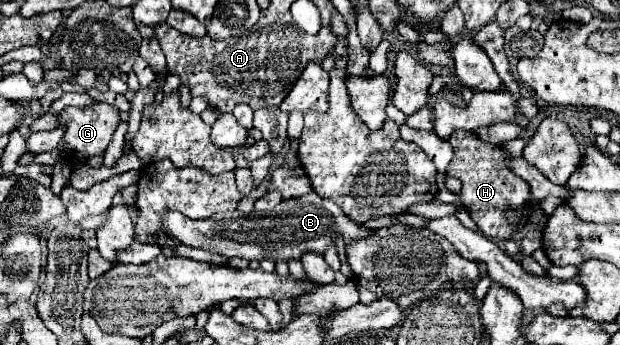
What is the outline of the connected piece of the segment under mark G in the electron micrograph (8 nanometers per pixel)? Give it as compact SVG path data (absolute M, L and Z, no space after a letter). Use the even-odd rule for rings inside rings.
M95 103L91 107L67 107L59 115L65 129L65 141L71 151L71 161L83 157L103 155L111 137L119 125L119 111L107 103Z

